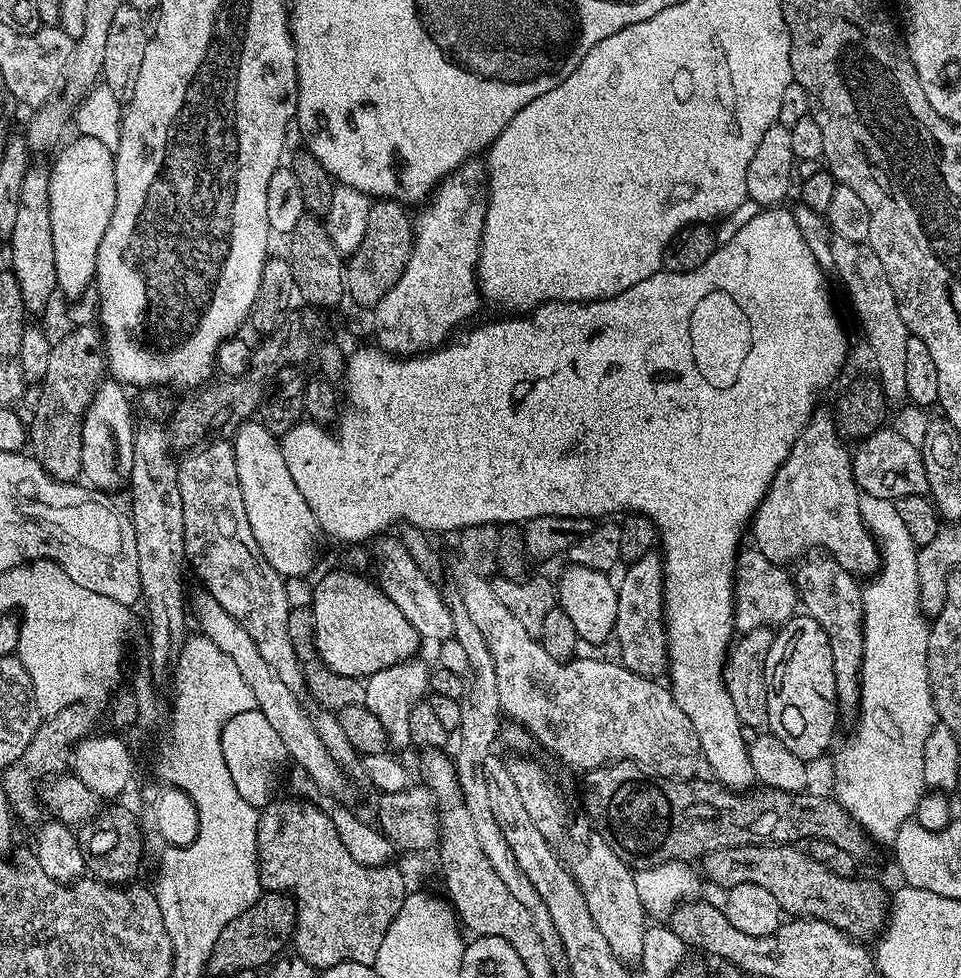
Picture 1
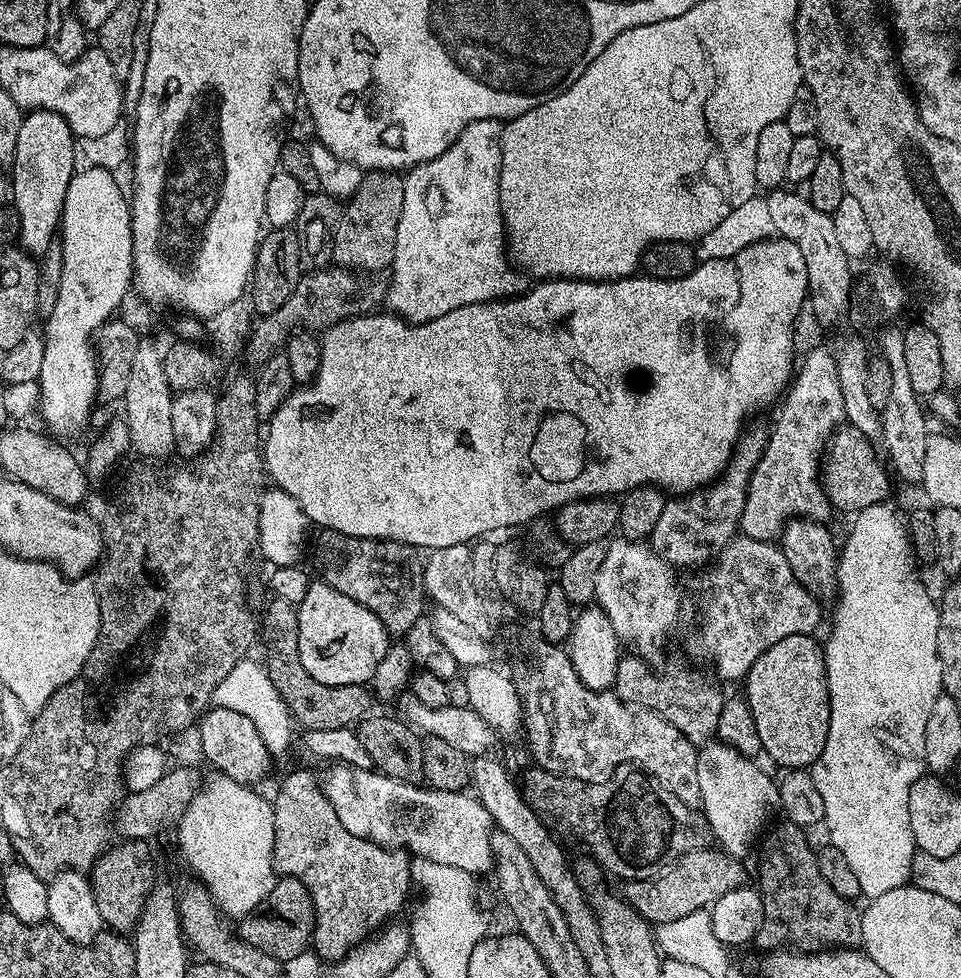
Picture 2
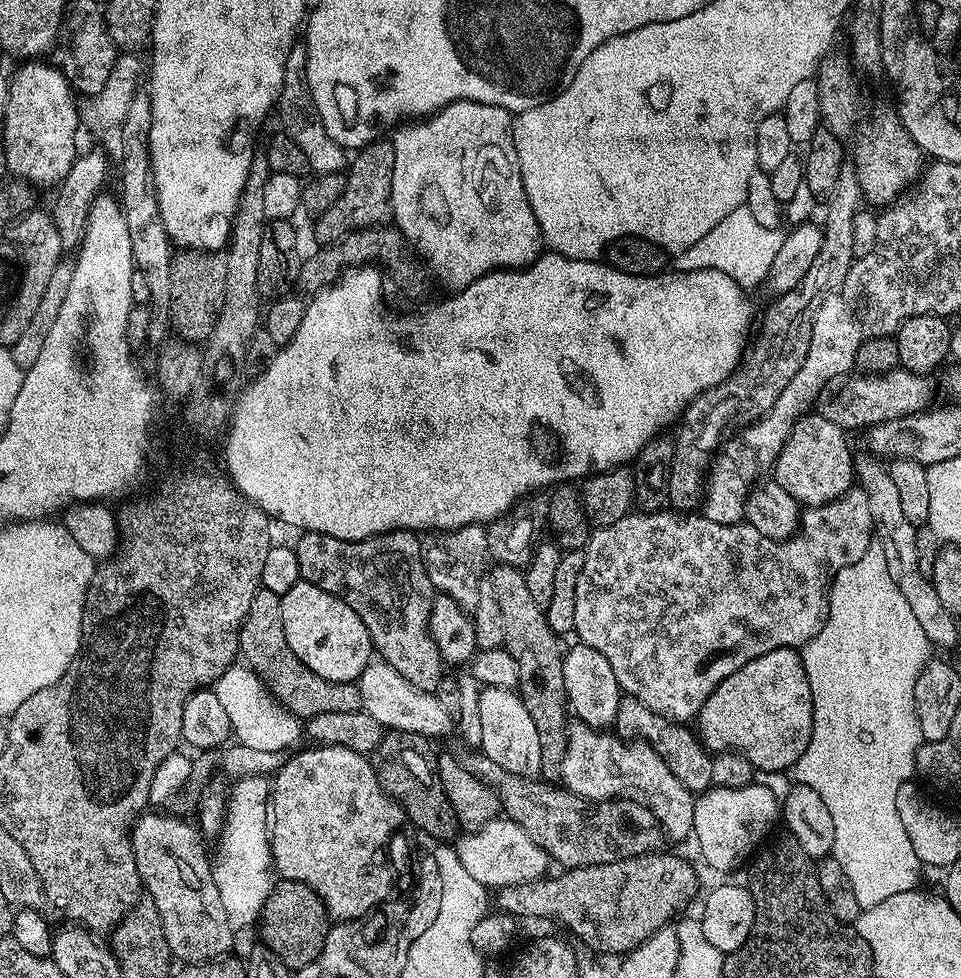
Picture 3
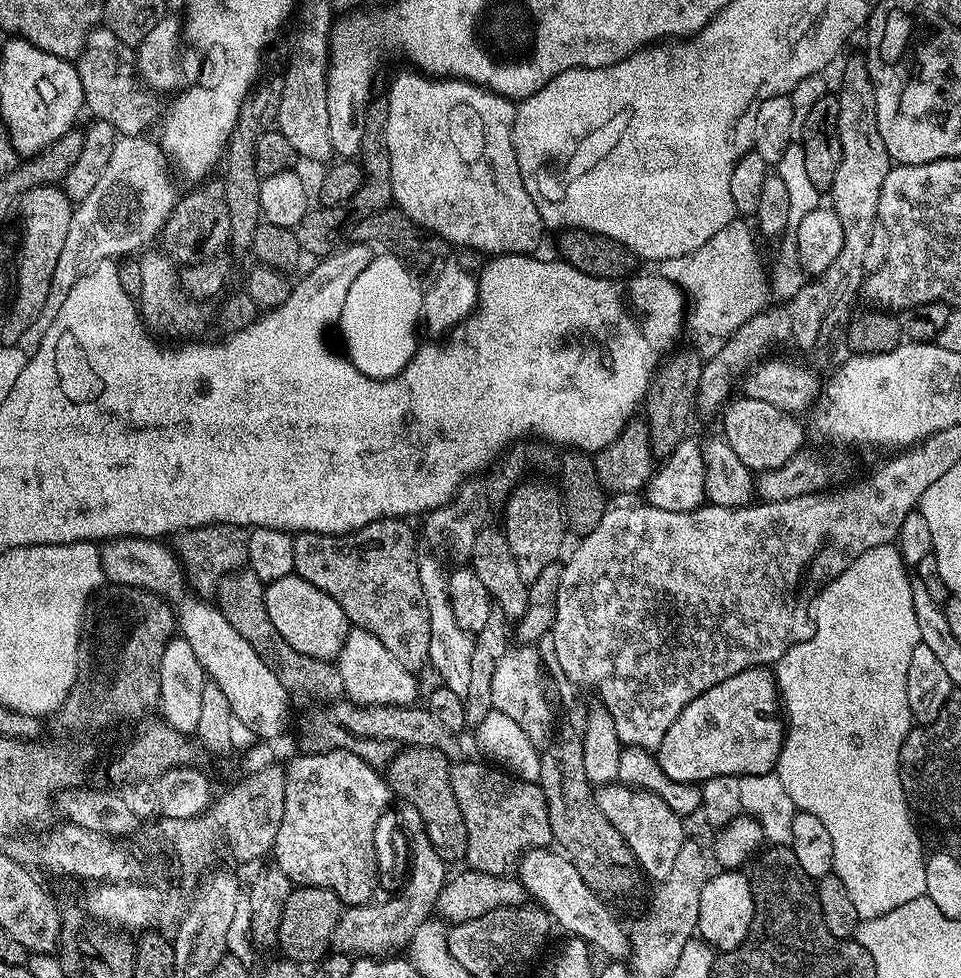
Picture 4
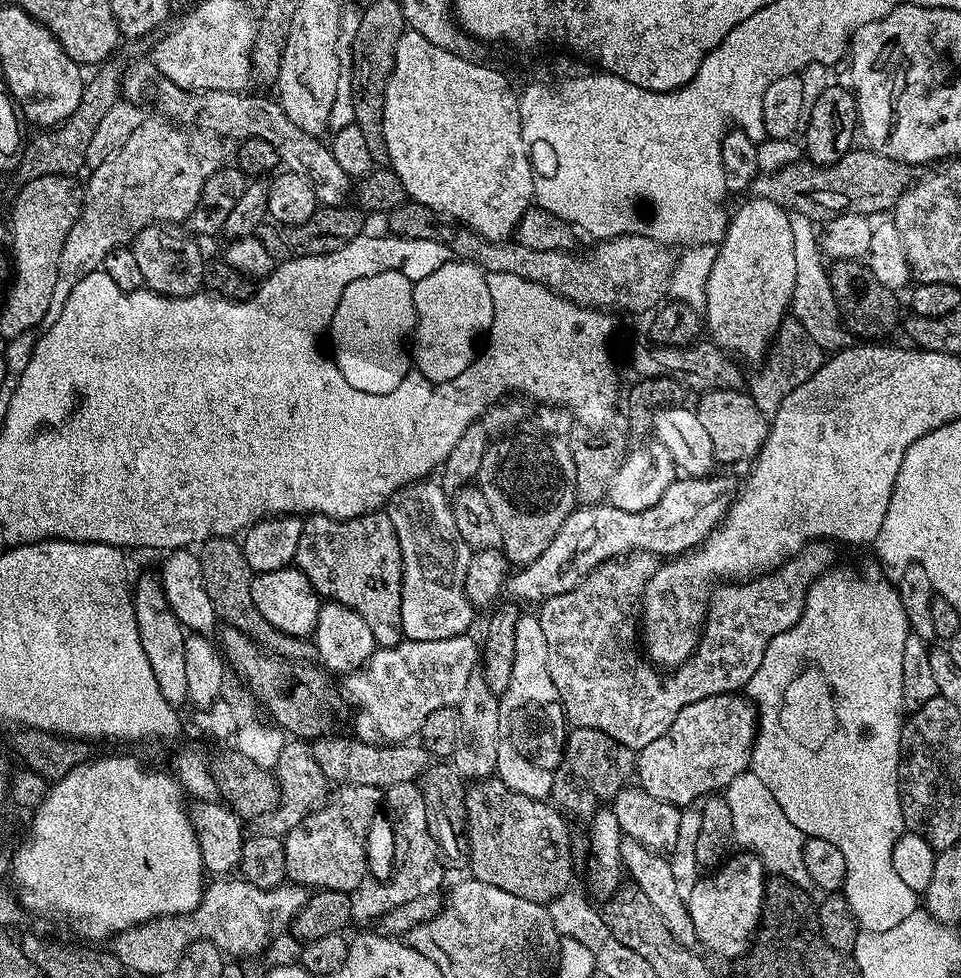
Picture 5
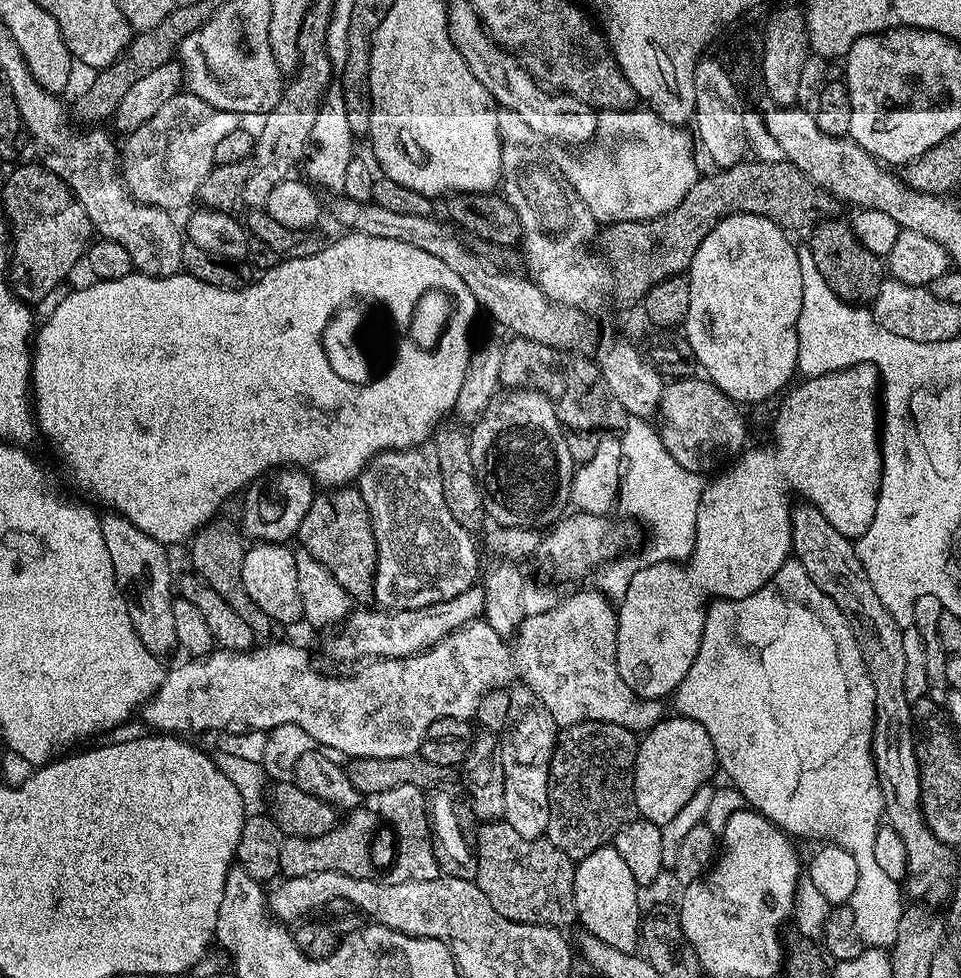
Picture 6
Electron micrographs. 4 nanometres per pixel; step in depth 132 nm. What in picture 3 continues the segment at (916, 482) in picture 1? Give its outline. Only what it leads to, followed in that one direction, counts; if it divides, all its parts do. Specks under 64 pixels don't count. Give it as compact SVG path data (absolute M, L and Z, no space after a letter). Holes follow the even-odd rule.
M819 414L801 416L790 430L786 442L780 448L780 453L774 465L774 479L790 498L794 498L801 506L813 508L819 504L825 504L836 500L849 491L854 484L854 464L852 468L852 452L848 449L849 433L838 427L834 422Z

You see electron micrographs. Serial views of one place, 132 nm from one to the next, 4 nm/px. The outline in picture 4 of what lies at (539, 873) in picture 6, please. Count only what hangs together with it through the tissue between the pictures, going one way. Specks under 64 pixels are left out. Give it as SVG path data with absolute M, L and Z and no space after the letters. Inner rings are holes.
M461 759L449 767L450 786L454 786L454 799L458 801L458 810L462 810L462 822L466 822L468 845L466 846L466 864L473 872L485 872L502 876L511 873L525 852L532 848L547 848L553 843L550 814L546 806L544 791L539 783L520 780L491 763L479 764L476 760Z

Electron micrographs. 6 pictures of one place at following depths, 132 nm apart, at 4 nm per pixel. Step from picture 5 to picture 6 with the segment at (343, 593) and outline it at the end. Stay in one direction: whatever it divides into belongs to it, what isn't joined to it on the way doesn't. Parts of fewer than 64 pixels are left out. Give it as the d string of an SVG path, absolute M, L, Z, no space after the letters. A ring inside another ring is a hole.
M356 486L329 488L317 491L314 502L310 502L310 511L302 518L298 533L299 547L309 552L342 586L353 596L371 597L375 582L376 546L371 516L366 502Z

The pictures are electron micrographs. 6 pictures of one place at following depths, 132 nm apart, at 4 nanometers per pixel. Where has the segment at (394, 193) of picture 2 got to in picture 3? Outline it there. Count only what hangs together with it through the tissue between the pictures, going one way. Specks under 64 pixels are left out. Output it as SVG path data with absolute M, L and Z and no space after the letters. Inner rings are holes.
M381 138L363 148L351 157L346 168L346 190L330 206L330 210L319 213L316 220L316 236L321 245L333 244L344 233L357 228L375 228L385 223L392 202L392 171L394 170L394 146L391 139Z

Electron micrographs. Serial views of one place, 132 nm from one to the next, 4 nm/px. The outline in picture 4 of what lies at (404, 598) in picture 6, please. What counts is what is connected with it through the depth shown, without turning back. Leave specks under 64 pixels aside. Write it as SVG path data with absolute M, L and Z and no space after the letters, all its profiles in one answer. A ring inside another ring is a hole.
M424 555L419 559L419 581L422 584L424 604L430 618L430 654L428 664L440 675L439 680L446 688L465 698L470 690L470 657L474 652L475 637L455 621L454 610L450 607L447 569L432 556Z

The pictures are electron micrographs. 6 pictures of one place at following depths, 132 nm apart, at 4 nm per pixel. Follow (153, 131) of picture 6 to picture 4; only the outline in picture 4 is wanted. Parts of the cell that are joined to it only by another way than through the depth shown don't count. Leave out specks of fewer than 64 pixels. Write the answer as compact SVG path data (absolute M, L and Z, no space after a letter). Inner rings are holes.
M147 135L120 136L94 190L90 190L89 196L73 207L70 230L66 230L66 242L54 265L50 294L46 294L46 303L42 310L38 310L38 318L34 318L20 339L18 347L23 352L31 354L42 346L46 330L50 330L54 318L58 318L58 310L62 310L62 302L66 302L66 294L74 290L74 282L78 282L78 278L102 262L128 258L147 249L151 245L148 243L163 233L164 224L176 205L178 191L175 182L168 177L170 161L163 147L155 139L148 139L152 138Z

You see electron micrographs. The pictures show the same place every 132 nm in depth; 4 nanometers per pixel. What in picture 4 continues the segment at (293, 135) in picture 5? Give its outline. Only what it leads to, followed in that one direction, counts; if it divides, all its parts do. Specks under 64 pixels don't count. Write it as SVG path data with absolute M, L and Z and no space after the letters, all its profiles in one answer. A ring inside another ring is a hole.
M103 26L93 28L75 65L82 82L84 108L92 111L95 119L110 122L120 136L142 136L161 123L161 97L141 81L133 45L122 42L111 30Z

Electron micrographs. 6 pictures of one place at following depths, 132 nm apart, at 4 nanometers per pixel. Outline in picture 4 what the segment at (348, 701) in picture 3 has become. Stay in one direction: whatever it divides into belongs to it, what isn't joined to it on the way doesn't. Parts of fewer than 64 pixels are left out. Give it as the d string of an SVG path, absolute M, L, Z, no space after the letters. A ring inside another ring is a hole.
M241 570L231 573L220 581L218 589L218 607L226 616L226 621L238 630L242 639L250 642L258 657L266 662L266 666L277 675L278 681L289 694L296 692L300 696L309 696L312 700L330 700L336 702L344 696L342 686L342 674L339 667L331 660L319 660L310 658L310 654L298 654L278 630L274 630L274 622L270 622L270 614L266 614L266 602L264 601L265 581L256 577L251 570Z

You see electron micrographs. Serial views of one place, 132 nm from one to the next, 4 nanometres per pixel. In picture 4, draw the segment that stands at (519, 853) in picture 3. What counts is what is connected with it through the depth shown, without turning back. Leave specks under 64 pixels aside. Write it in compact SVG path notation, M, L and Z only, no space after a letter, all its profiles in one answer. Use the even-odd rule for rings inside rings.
M551 847L532 848L518 861L518 879L522 882L525 893L541 908L546 909L553 921L565 928L565 933L584 940L597 953L605 952L612 960L627 961L631 957L629 929L623 928L619 918L608 909L611 907L596 896L594 890L586 886L586 882L582 882L582 874L578 874L567 856Z

